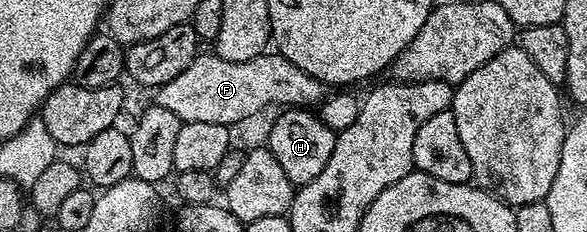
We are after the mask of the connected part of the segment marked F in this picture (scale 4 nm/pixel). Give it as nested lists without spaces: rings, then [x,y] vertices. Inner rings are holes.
[[[200,54],[177,78],[154,89],[153,96],[158,107],[173,110],[184,124],[217,122],[235,126],[238,120],[247,120],[274,104],[296,108],[319,106],[327,100],[329,88],[278,54],[264,54],[249,62],[225,62],[225,58],[214,54]]]

